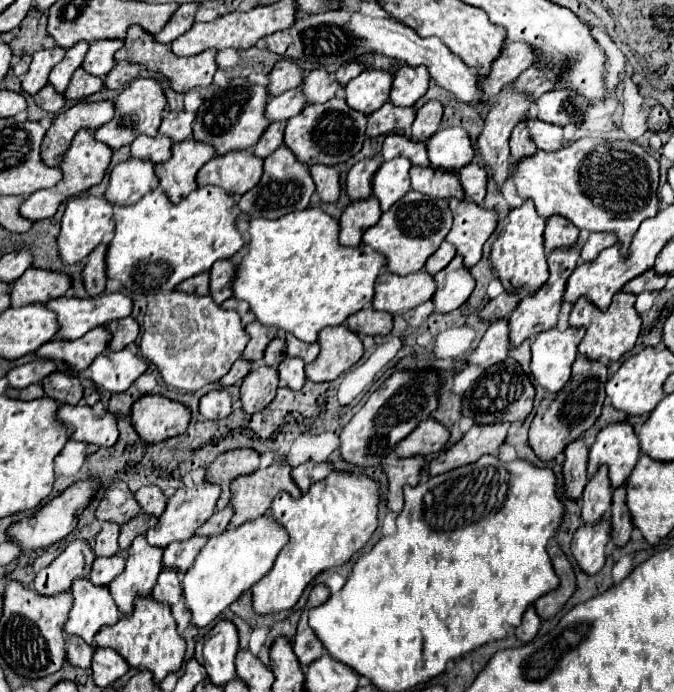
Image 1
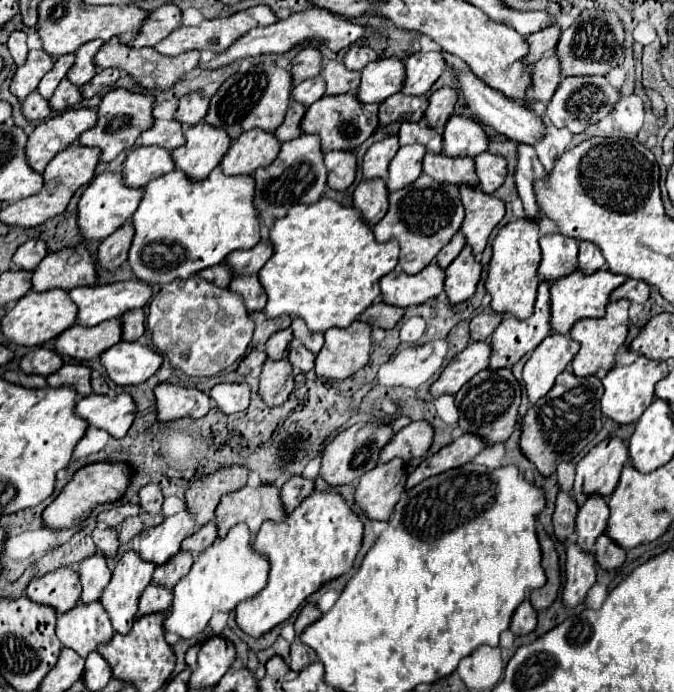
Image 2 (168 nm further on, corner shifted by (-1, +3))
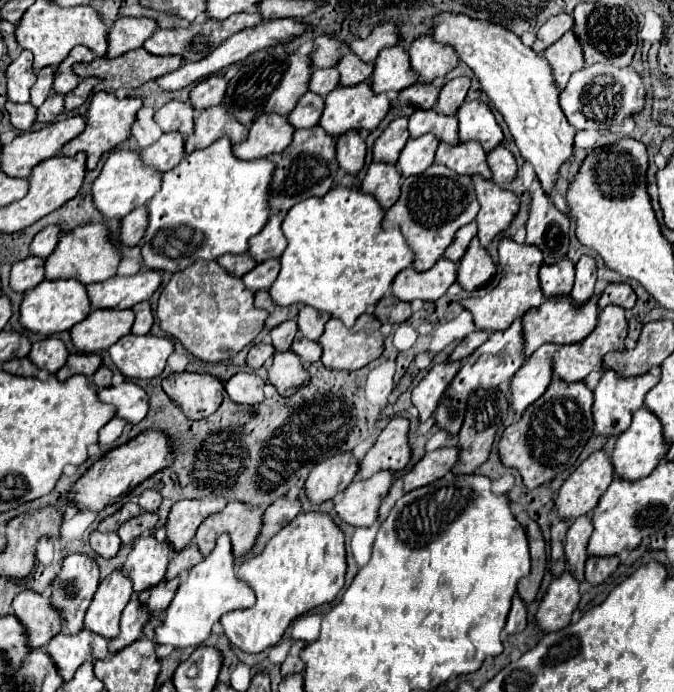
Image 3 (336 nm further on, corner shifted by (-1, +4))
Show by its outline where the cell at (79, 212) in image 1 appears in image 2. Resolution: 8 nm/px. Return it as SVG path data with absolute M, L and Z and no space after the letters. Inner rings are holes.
M102 173L92 179L92 183L84 189L80 201L78 201L78 231L84 241L104 241L108 235L112 235L118 227L122 227L136 211L140 203L142 191L130 189L122 183L120 173Z

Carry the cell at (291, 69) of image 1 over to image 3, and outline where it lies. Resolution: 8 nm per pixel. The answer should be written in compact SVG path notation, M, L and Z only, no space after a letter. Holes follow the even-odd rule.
M318 36L314 40L314 50L310 54L312 68L330 68L336 66L340 60L342 42L332 36Z

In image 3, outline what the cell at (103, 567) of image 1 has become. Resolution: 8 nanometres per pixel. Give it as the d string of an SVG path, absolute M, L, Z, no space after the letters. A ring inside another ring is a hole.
M70 554L64 558L62 562L62 570L56 574L54 582L52 582L52 594L50 594L50 602L52 606L60 612L62 616L62 626L66 634L76 634L84 628L84 614L86 608L92 602L92 596L98 588L100 582L100 572L98 572L98 564L86 556L86 554Z

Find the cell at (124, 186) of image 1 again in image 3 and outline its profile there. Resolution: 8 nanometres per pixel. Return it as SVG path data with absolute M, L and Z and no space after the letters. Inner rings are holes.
M178 132L162 134L158 142L140 150L142 160L160 172L172 170L184 156L184 136Z

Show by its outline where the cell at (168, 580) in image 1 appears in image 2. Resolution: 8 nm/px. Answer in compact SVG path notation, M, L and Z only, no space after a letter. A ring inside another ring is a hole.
M152 583L140 595L140 609L138 609L136 617L142 617L142 615L154 613L154 611L166 611L166 609L170 609L172 599L174 599L172 589L164 589L162 585L154 585Z

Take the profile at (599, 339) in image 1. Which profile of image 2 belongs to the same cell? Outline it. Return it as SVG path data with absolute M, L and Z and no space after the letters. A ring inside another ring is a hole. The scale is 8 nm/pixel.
M626 299L610 301L604 317L576 321L574 329L570 331L570 337L574 341L580 341L580 351L572 361L574 375L588 377L588 375L594 375L598 369L612 369L616 365L616 353L626 343L626 337L628 337L628 307L630 307L630 301Z

